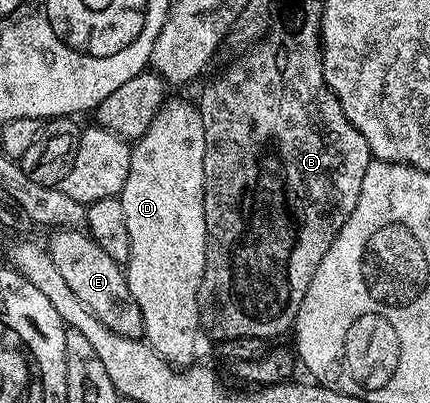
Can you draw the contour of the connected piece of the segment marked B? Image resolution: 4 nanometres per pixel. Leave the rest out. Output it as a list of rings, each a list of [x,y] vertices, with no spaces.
[[[314,16],[303,22],[295,21],[291,29],[275,29],[267,38],[258,42],[259,46],[244,61],[239,61],[224,77],[219,77],[203,93],[203,99],[197,108],[203,120],[205,131],[205,183],[203,184],[203,202],[205,203],[205,231],[207,232],[207,250],[205,251],[205,275],[201,275],[201,287],[197,294],[199,304],[199,324],[202,332],[212,337],[215,343],[245,339],[246,337],[279,337],[290,330],[295,316],[301,307],[301,299],[325,259],[325,251],[341,231],[345,219],[357,207],[357,195],[361,195],[361,179],[372,163],[371,149],[362,135],[348,123],[342,109],[331,95],[331,90],[323,82],[323,66],[320,61],[321,47],[318,41],[317,21]]]

